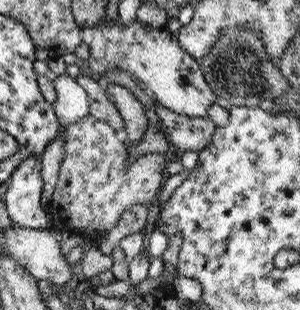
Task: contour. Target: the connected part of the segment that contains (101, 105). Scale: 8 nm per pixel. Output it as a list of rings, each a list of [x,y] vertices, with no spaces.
[[[82,73],[78,74],[74,81],[87,93],[89,99],[89,115],[100,121],[106,122],[119,134],[124,133],[124,122],[118,113],[116,106],[111,102],[106,83],[97,82]]]

